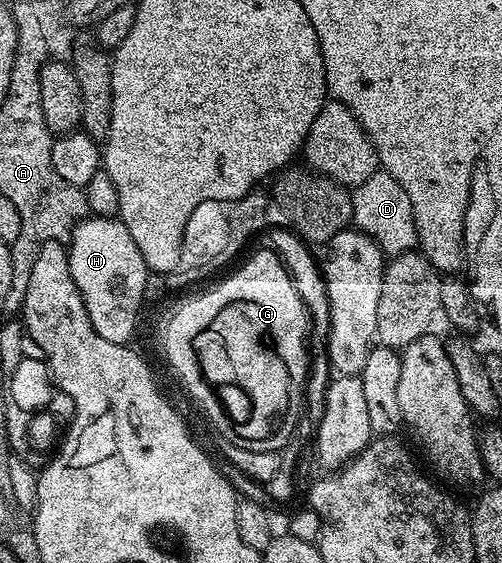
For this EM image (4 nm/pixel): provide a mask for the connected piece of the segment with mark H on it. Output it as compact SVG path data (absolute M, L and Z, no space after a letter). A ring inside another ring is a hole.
M86 216L75 225L68 239L68 249L72 280L84 300L84 308L88 308L92 328L96 328L104 340L112 340L112 344L127 345L131 341L134 309L143 311L138 299L148 273L144 256L140 256L140 248L136 248L136 240L132 240L132 232L128 232L117 217Z

